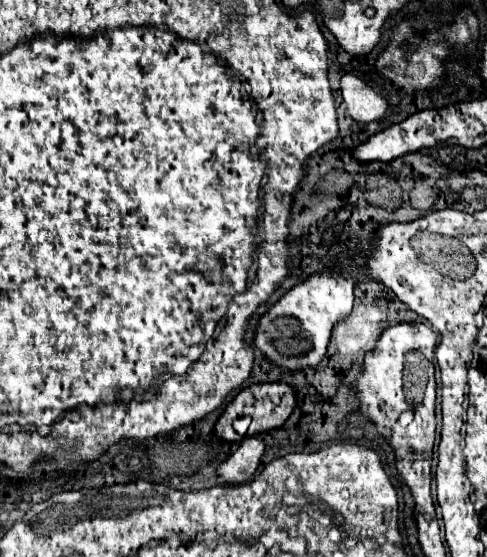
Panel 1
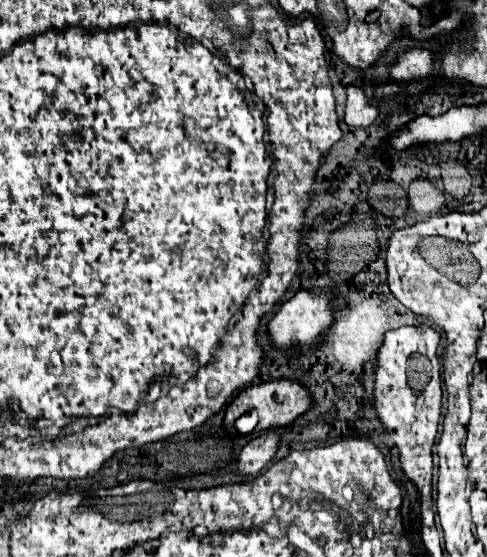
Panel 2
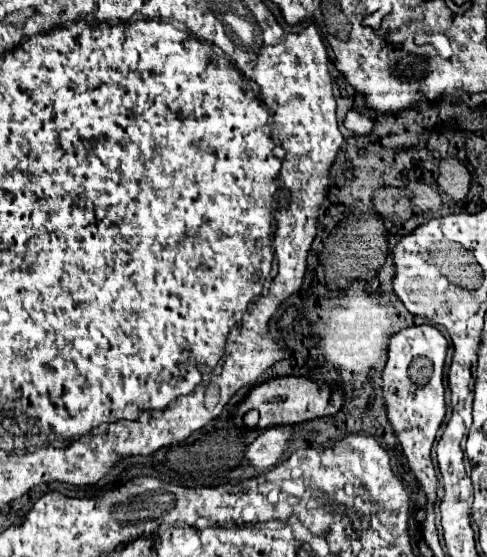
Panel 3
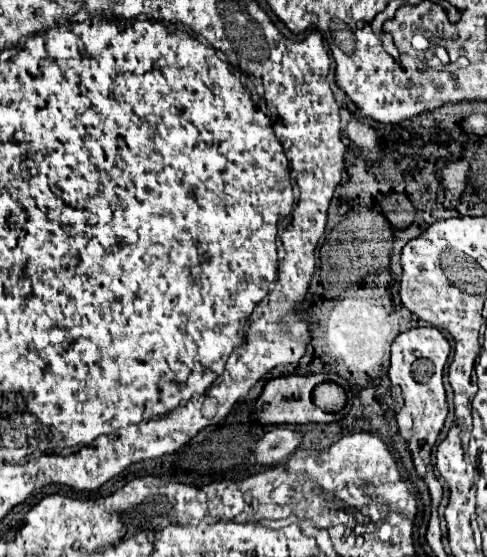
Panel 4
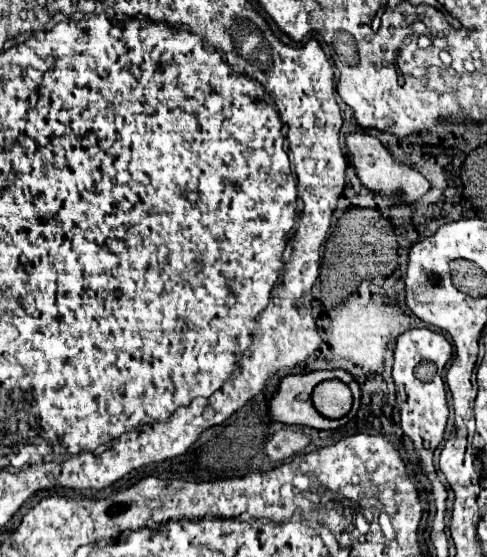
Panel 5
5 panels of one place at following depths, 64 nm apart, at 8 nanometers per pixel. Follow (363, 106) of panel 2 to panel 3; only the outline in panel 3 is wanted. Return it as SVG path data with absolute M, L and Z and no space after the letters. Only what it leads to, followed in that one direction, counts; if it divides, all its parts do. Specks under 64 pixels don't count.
M350 110L346 114L346 120L344 120L344 126L354 134L354 136L368 136L372 132L372 120L366 118L364 114L356 112L356 110Z

